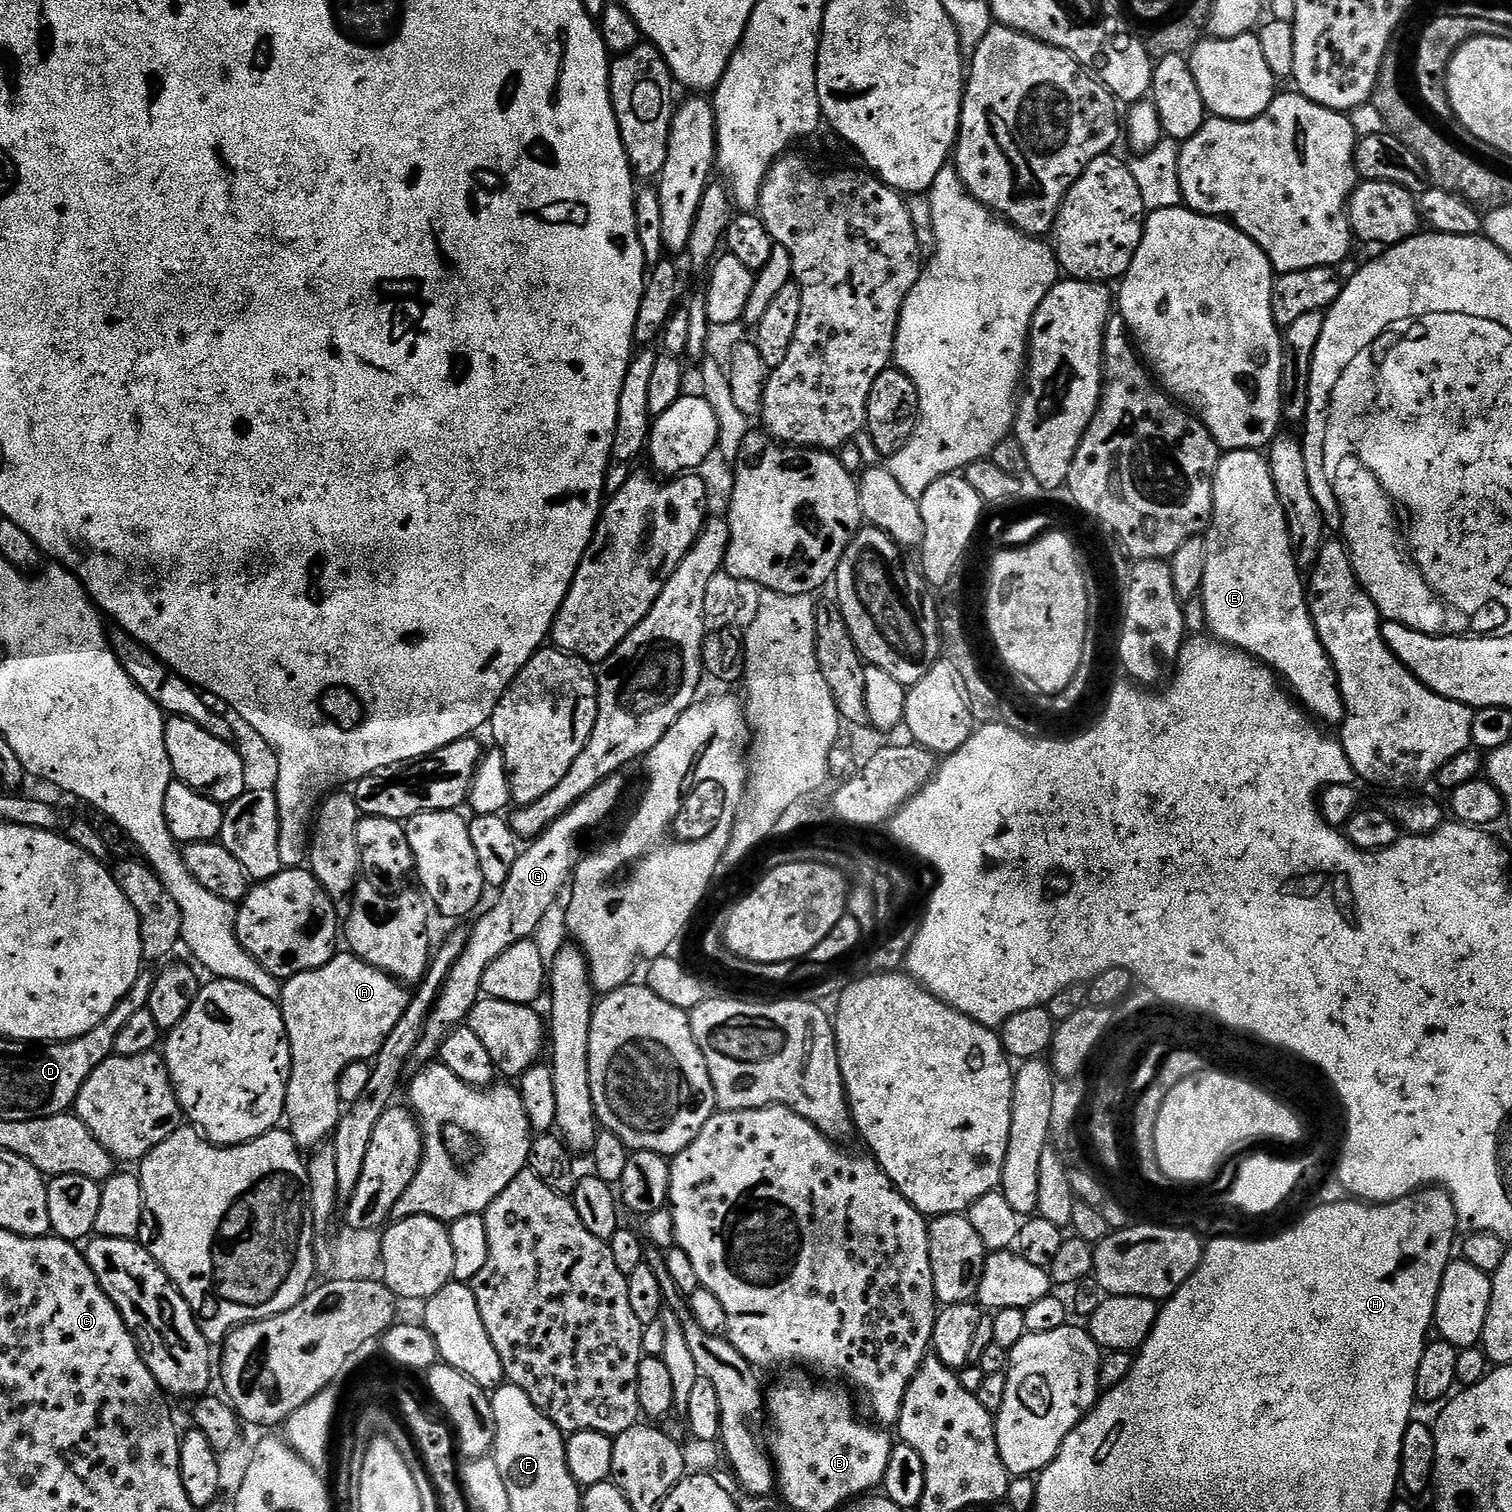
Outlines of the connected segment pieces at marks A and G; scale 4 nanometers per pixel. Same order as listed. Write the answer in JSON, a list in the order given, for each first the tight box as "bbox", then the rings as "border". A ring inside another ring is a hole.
[{"bbox":[278,954,409,1150],"border":[[[337,954],[333,956],[330,962],[326,962],[326,966],[315,968],[309,972],[303,972],[297,976],[291,976],[290,979],[283,981],[278,1003],[280,1005],[280,1013],[284,1019],[284,1025],[286,1026],[286,1034],[290,1042],[290,1054],[292,1055],[292,1073],[288,1079],[284,1114],[287,1131],[292,1133],[294,1142],[300,1149],[315,1150],[321,1147],[331,1137],[332,1133],[335,1132],[336,1123],[340,1121],[342,1115],[342,1105],[340,1095],[338,1094],[338,1078],[342,1074],[342,1070],[346,1070],[346,1066],[351,1064],[375,1061],[376,1055],[382,1050],[382,1042],[386,1042],[386,1038],[390,1038],[390,1030],[394,1030],[394,1026],[398,1026],[398,1018],[402,1018],[402,1014],[406,1014],[406,1006],[409,999],[409,989],[401,984],[399,980],[396,980],[393,976],[388,976],[382,970],[378,970],[366,962],[362,962],[358,957],[351,954],[345,954],[345,956]]]},{"bbox":[414,773,626,1062],"border":[[[616,773],[602,781],[590,794],[584,795],[565,816],[558,818],[544,833],[536,837],[521,851],[518,862],[514,862],[514,870],[510,870],[510,878],[506,878],[506,882],[498,889],[497,896],[500,897],[497,898],[496,905],[477,922],[476,933],[474,931],[471,933],[467,948],[461,954],[460,961],[453,966],[451,974],[448,975],[448,981],[444,983],[444,989],[440,991],[436,1005],[432,1008],[432,1013],[428,1015],[428,1020],[424,1024],[424,1034],[420,1037],[414,1053],[417,1061],[419,1059],[424,1060],[420,1062],[431,1061],[439,1053],[440,1044],[448,1037],[448,1033],[461,1027],[467,1021],[470,1010],[475,1006],[477,1000],[481,999],[482,978],[486,974],[490,962],[494,962],[494,958],[498,958],[498,954],[502,954],[510,946],[514,946],[514,942],[522,942],[535,937],[540,926],[545,923],[544,915],[555,906],[560,891],[563,888],[565,891],[570,877],[573,875],[578,860],[577,856],[575,857],[575,836],[583,829],[586,830],[602,823],[611,814],[622,796],[626,784],[624,778],[623,773]]]}]

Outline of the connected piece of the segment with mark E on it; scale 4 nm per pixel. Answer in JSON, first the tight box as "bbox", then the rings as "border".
{"bbox":[1199,448,1344,725],"border":[[[1251,448],[1225,451],[1220,457],[1212,485],[1212,524],[1204,536],[1206,574],[1199,594],[1205,604],[1207,631],[1220,643],[1242,650],[1250,654],[1253,660],[1259,660],[1272,669],[1309,717],[1315,718],[1321,725],[1343,724],[1344,703],[1336,671],[1318,638],[1312,616],[1308,613],[1306,584],[1301,569],[1296,567],[1286,514],[1278,502],[1267,459]]]}

